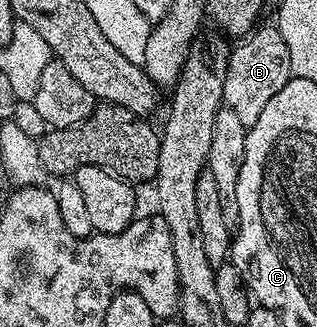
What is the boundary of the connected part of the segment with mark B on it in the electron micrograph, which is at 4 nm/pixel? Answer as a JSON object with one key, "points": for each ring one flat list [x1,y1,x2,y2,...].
{"points":[[256,26,250,35,231,48,229,69,225,73,224,104,237,113,241,125,249,128,255,124,257,117,261,117,270,99,292,78,289,49,285,49,285,37,281,37,278,26]]}

